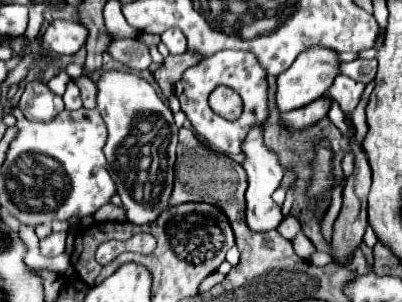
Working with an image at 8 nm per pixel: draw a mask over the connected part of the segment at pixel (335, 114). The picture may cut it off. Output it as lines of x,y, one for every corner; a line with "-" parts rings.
322,95
324,99
328,99
330,101
330,109
328,109
328,119
330,121
334,121
336,123
336,127
338,129
342,129
342,133
346,135
346,137
350,137
350,133
348,133
348,127
346,127
346,123
344,123
344,115
342,115
342,109
340,109
340,105
330,97
330,95

